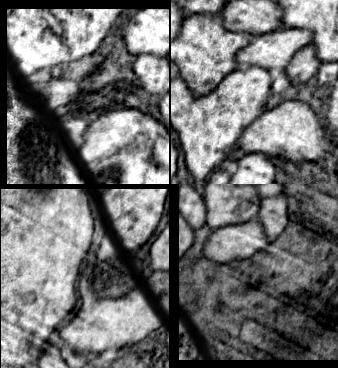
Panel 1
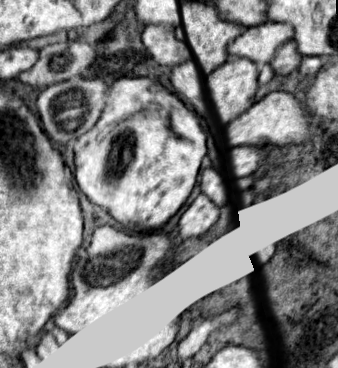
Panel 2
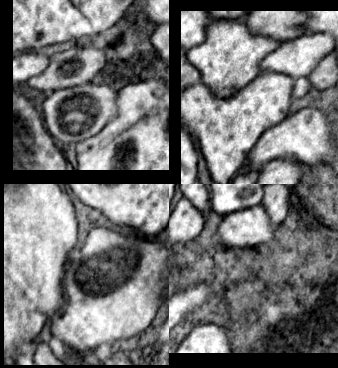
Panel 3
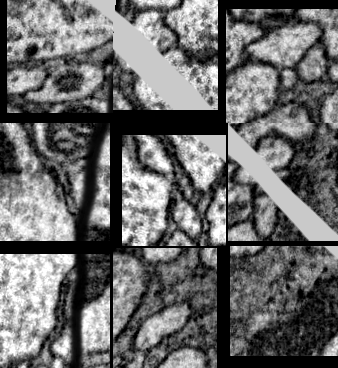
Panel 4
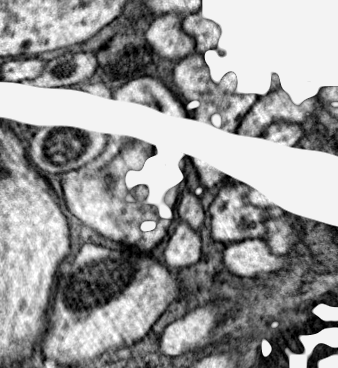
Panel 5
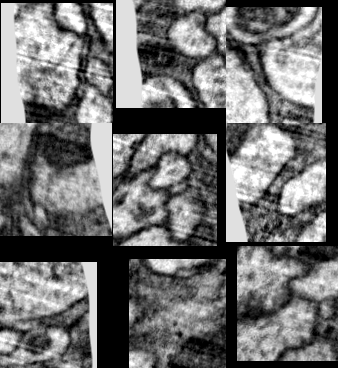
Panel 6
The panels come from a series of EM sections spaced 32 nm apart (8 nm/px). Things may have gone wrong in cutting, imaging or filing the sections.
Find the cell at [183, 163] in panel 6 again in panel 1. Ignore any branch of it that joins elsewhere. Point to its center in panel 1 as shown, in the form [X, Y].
[255, 171]

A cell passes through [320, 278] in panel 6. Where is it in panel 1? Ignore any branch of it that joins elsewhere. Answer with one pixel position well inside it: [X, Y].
[269, 51]

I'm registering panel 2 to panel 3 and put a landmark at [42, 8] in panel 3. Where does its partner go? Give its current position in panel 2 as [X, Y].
[31, 0]

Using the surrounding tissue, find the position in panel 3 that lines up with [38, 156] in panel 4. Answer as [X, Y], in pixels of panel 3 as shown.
[50, 137]

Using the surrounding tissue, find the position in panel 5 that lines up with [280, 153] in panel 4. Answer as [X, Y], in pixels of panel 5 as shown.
[284, 137]

